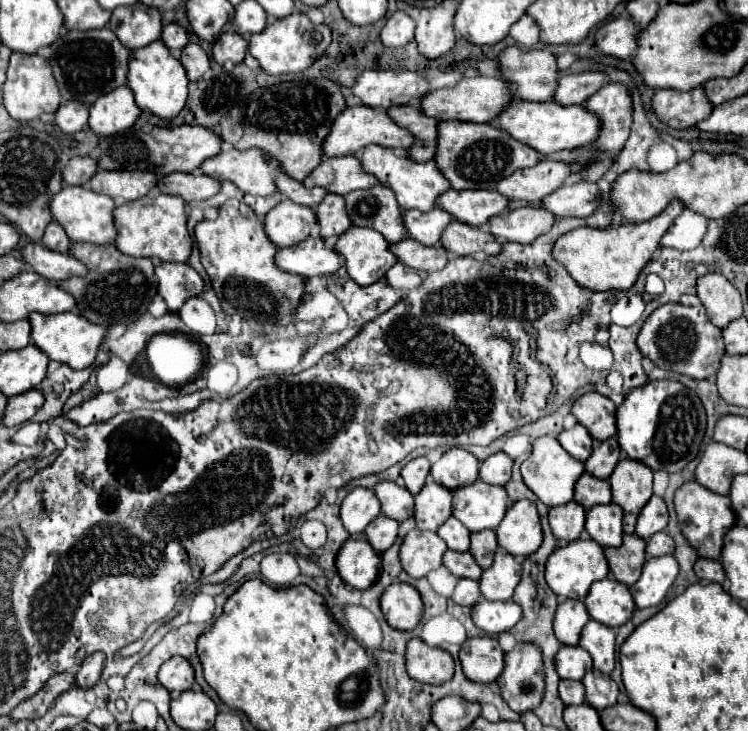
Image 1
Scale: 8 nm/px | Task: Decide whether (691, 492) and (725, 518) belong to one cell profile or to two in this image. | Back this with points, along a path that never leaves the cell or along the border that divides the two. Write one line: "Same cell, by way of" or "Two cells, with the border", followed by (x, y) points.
Same cell, by way of (712, 501)

